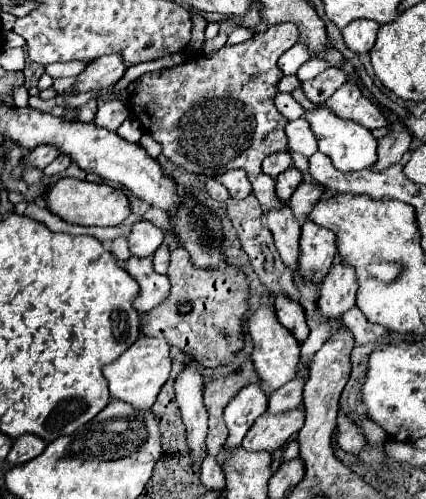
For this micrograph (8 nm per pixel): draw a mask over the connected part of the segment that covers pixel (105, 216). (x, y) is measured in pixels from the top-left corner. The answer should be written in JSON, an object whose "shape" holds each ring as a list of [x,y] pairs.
{"shape":[[[59,179],[47,191],[47,207],[51,213],[59,215],[63,221],[85,227],[115,227],[121,225],[131,215],[131,203],[121,189],[113,189],[105,183],[89,183],[79,179]]]}

